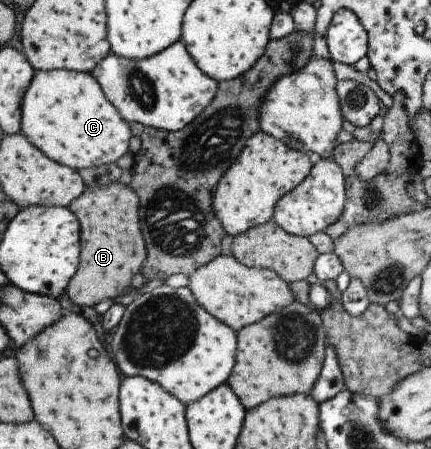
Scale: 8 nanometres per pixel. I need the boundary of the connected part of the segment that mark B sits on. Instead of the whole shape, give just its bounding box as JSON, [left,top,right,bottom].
[65,182,146,307]

